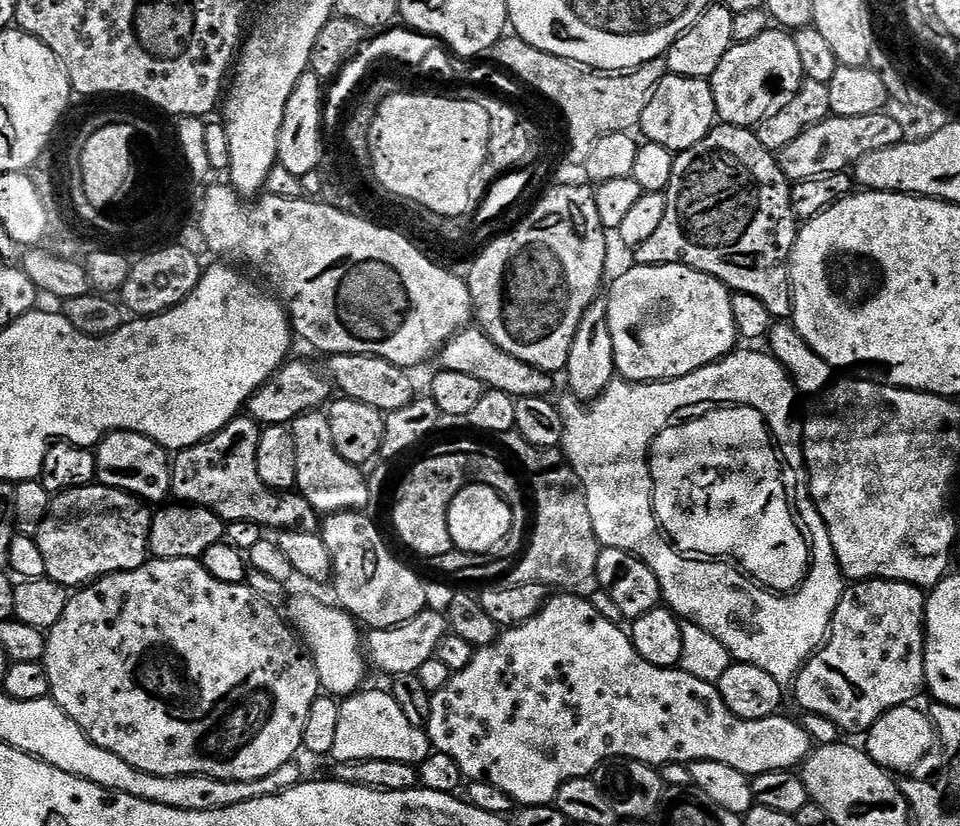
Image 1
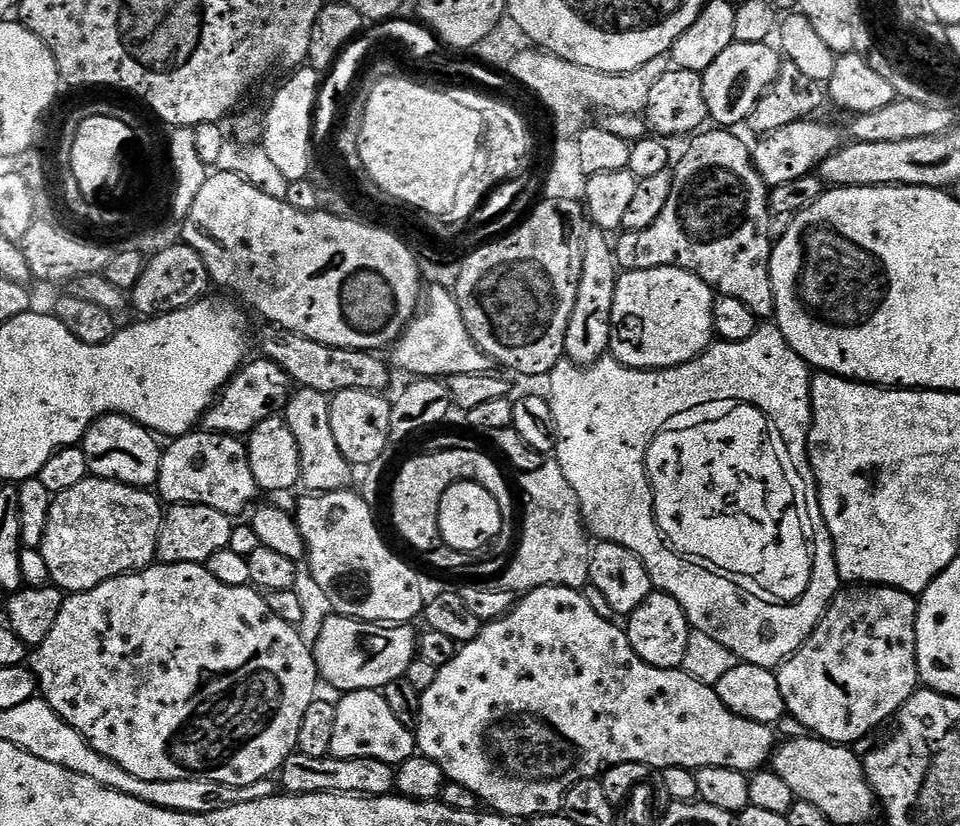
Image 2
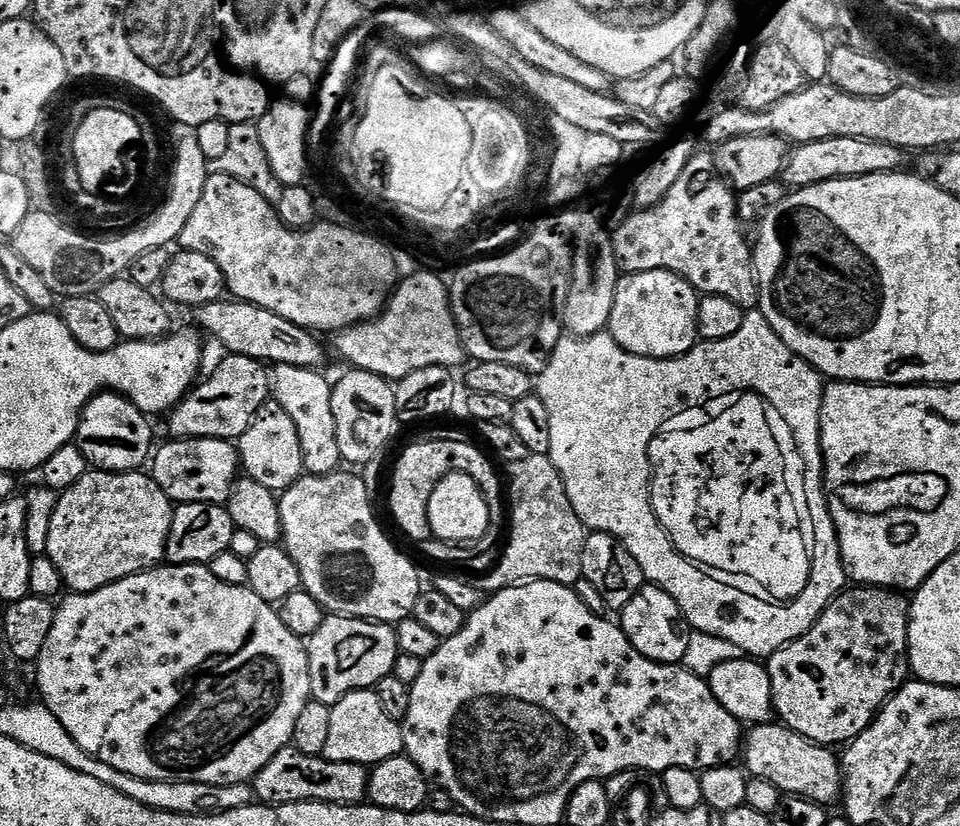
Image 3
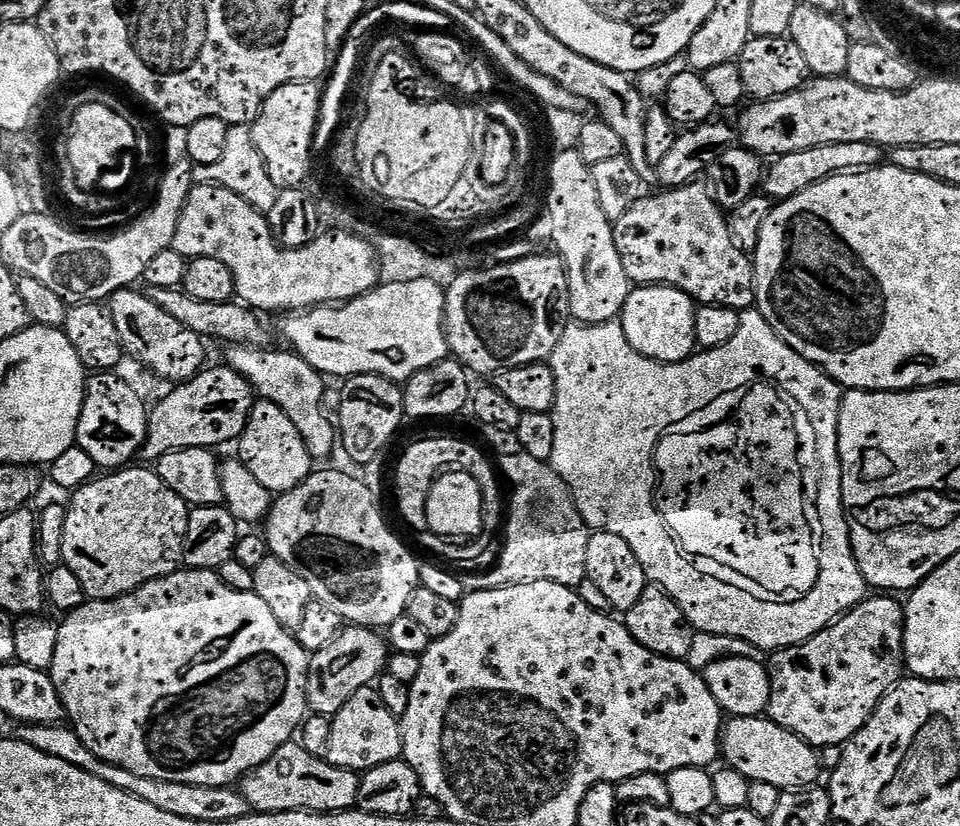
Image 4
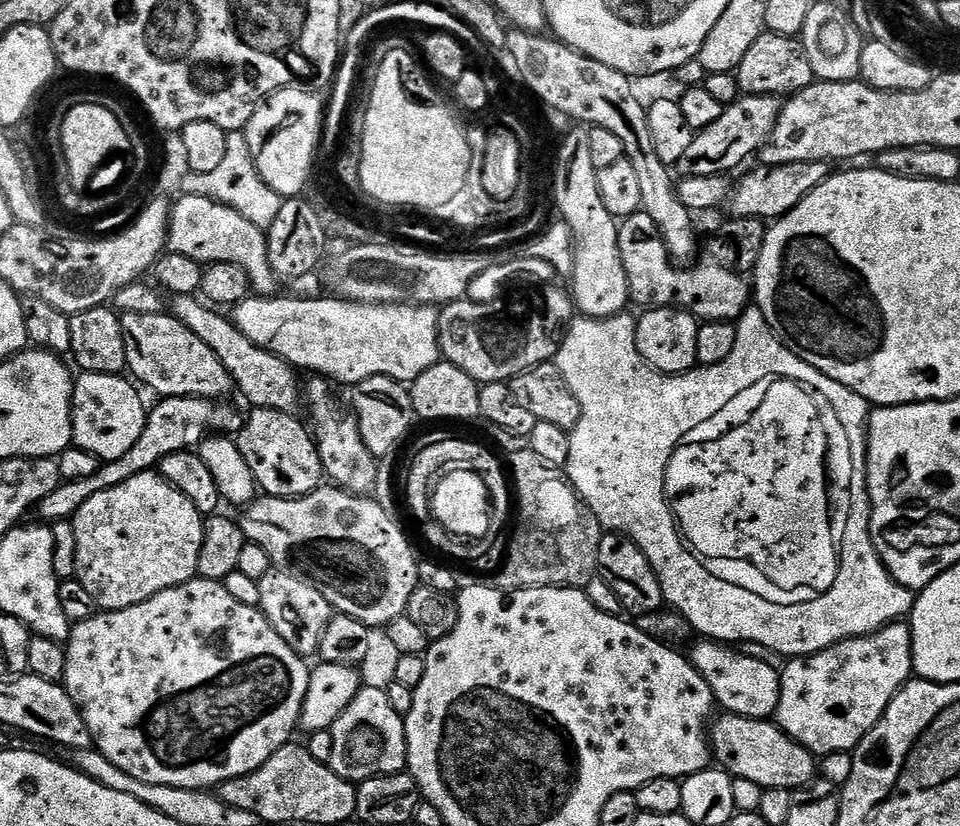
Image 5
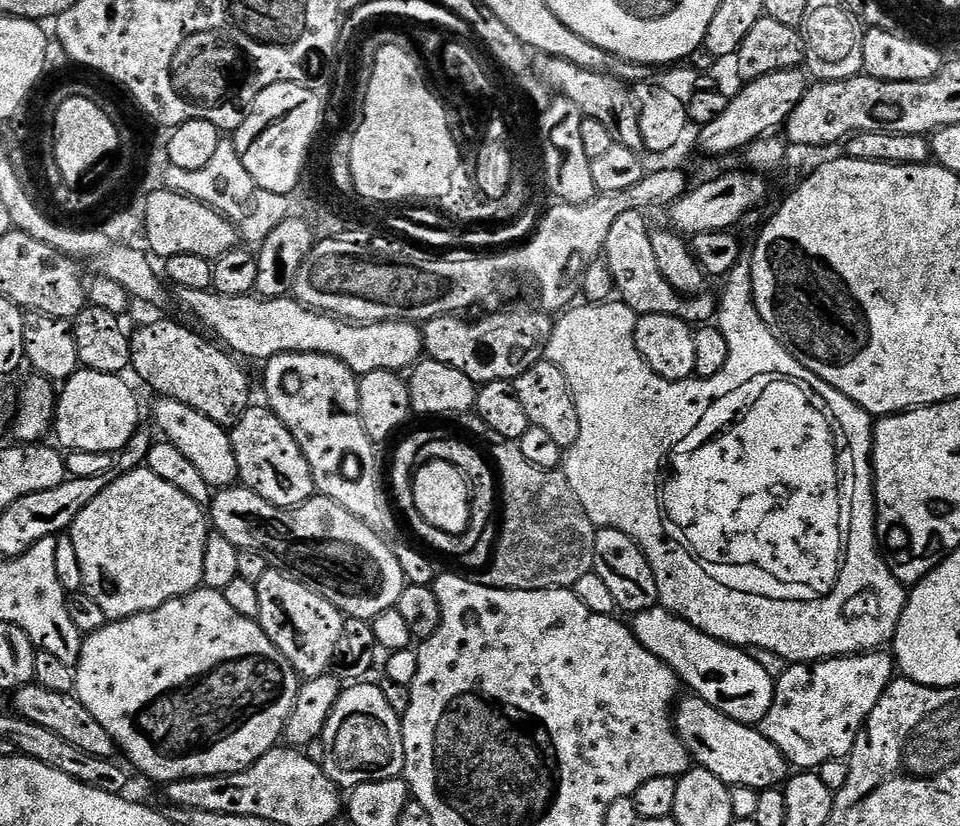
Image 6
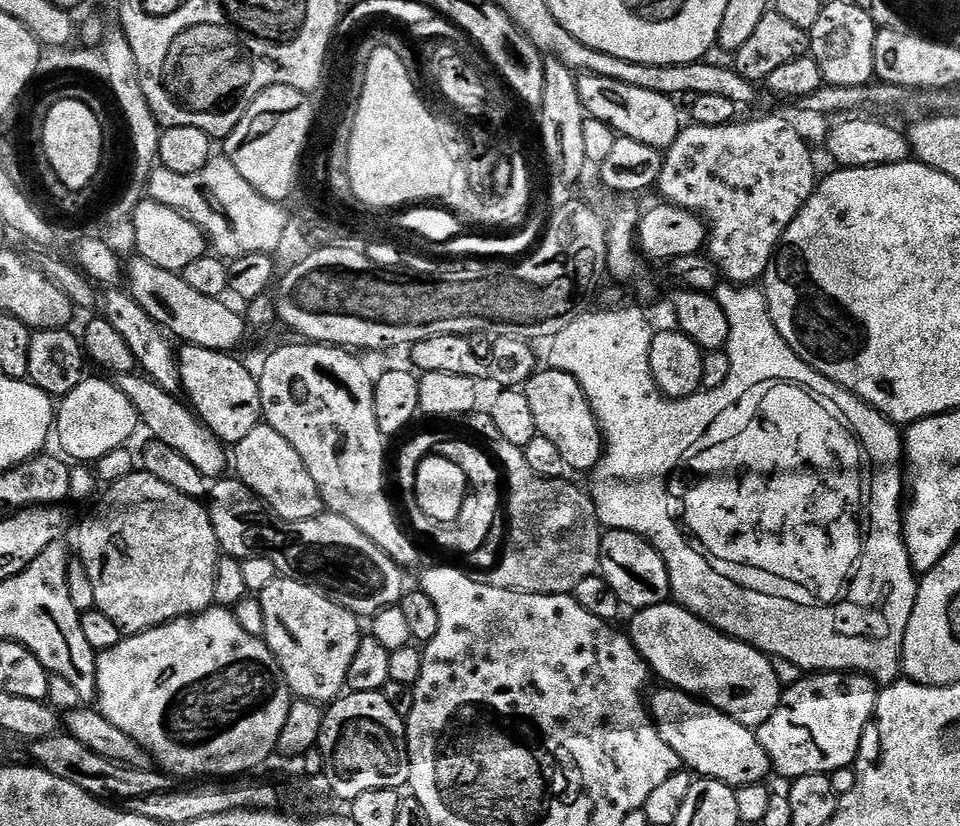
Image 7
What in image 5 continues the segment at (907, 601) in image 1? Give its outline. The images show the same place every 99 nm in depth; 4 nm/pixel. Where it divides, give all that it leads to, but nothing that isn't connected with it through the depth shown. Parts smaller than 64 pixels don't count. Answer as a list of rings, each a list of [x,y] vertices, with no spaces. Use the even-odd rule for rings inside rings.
[[[900,622],[885,624],[883,628],[864,636],[839,640],[826,650],[812,656],[797,656],[785,664],[788,665],[779,669],[780,693],[774,713],[775,723],[791,740],[796,740],[807,752],[820,758],[831,752],[851,753],[861,738],[880,721],[888,703],[913,675],[910,637],[907,627]]]

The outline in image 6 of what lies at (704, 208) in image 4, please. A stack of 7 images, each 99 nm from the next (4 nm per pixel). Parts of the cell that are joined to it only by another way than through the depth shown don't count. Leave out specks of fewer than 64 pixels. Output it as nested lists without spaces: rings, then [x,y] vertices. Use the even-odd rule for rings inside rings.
[[[627,212],[610,226],[610,234],[606,234],[603,259],[612,275],[612,283],[619,299],[630,306],[637,317],[650,314],[666,314],[679,320],[684,320],[693,326],[704,326],[708,320],[717,315],[718,300],[715,295],[701,294],[699,296],[683,296],[676,292],[666,278],[658,270],[658,262],[652,260],[652,232],[645,217],[639,212]]]

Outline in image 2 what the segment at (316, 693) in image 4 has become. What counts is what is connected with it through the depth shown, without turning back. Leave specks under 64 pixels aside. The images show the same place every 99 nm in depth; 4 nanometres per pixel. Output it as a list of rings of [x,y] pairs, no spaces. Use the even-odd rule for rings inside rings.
[[[333,614],[326,618],[321,633],[318,635],[318,640],[314,647],[314,655],[316,657],[316,671],[318,673],[319,679],[324,680],[332,688],[337,688],[337,693],[343,694],[346,692],[357,692],[358,690],[370,690],[375,688],[377,690],[383,690],[388,683],[394,682],[395,679],[402,679],[407,677],[408,667],[412,665],[412,661],[417,659],[418,656],[418,632],[412,624],[371,624],[365,620],[356,620],[352,616],[342,616],[339,614]]]

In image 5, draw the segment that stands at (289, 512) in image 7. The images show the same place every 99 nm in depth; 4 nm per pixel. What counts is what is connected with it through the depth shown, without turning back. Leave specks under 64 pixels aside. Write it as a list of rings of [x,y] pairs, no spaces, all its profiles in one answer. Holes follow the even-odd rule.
[[[252,408],[249,413],[235,442],[242,458],[246,458],[246,466],[250,466],[250,474],[254,474],[257,489],[270,496],[291,498],[304,496],[321,487],[320,455],[313,433],[307,427],[304,429],[295,420],[295,415],[287,412],[276,412],[273,408]]]

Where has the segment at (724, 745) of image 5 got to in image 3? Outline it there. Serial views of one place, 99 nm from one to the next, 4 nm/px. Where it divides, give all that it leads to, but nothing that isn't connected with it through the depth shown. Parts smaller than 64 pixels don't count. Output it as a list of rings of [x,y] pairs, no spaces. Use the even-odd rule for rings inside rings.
[[[779,722],[758,724],[749,732],[742,744],[742,760],[749,777],[774,782],[781,794],[805,796],[815,804],[831,806],[841,799],[842,764],[831,747],[816,744]]]

